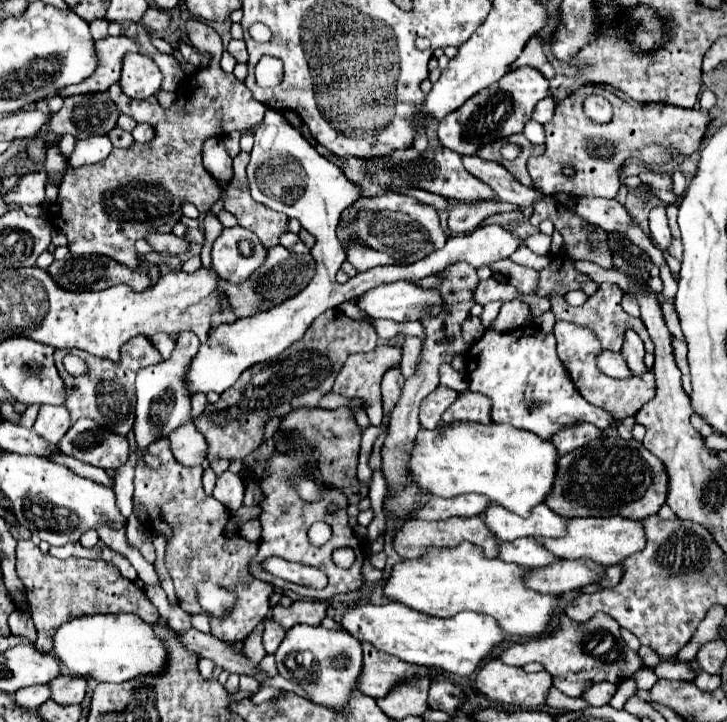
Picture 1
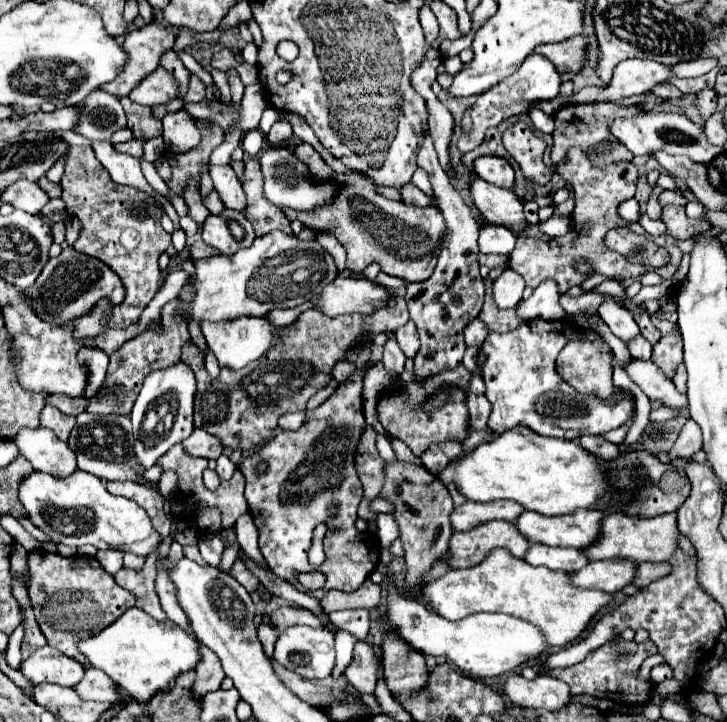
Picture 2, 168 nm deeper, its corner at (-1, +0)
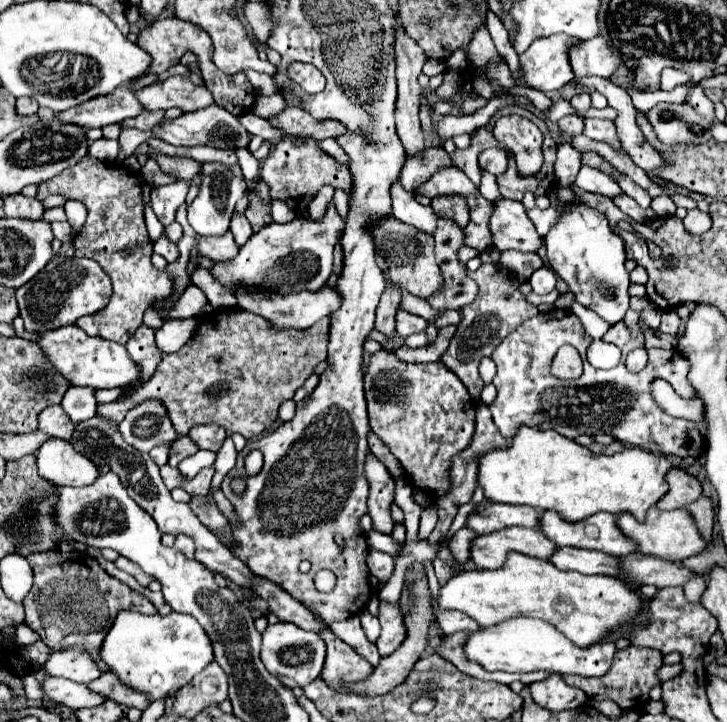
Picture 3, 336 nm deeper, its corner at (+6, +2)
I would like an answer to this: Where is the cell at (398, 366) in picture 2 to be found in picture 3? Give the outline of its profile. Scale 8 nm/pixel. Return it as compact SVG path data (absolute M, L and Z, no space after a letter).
M387 285L377 307L375 329L383 333L389 341L393 339L395 333L395 313L397 313L397 285Z

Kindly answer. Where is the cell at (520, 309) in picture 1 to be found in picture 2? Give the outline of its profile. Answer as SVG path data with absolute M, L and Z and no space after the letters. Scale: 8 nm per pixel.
M546 279L544 283L540 283L530 299L524 299L518 303L516 313L518 317L522 317L524 321L532 321L536 317L546 319L546 321L556 321L556 319L564 319L566 313L558 303L560 297L560 289L556 285L556 281Z

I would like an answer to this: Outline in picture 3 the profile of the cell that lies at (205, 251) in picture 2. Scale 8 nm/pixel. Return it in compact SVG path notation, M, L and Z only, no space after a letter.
M227 233L225 237L199 237L197 239L197 253L199 257L207 257L211 261L225 261L229 257L235 257L237 243L233 241L233 235Z

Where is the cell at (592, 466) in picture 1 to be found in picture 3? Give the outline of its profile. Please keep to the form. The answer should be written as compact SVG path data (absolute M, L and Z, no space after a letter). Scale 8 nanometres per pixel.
M675 467L665 475L665 481L669 485L669 491L657 501L657 509L663 511L671 511L671 509L679 509L679 507L687 507L689 503L693 503L699 495L701 495L701 485L695 477L691 477L689 473L685 473L683 469Z

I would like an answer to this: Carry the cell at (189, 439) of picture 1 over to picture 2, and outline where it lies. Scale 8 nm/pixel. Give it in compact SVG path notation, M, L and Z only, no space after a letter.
M194 429L192 435L184 441L186 453L194 457L206 457L206 459L218 459L222 455L222 443L214 435L208 435L206 431Z

